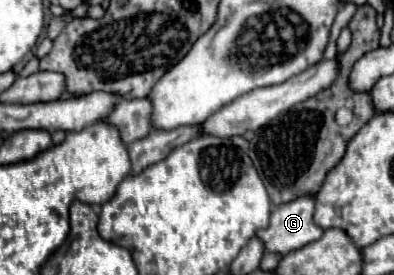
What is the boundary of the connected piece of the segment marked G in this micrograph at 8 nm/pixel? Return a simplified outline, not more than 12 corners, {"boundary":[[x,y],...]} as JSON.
{"boundary":[[314,195],[276,205],[256,233],[286,255],[320,239]]}

